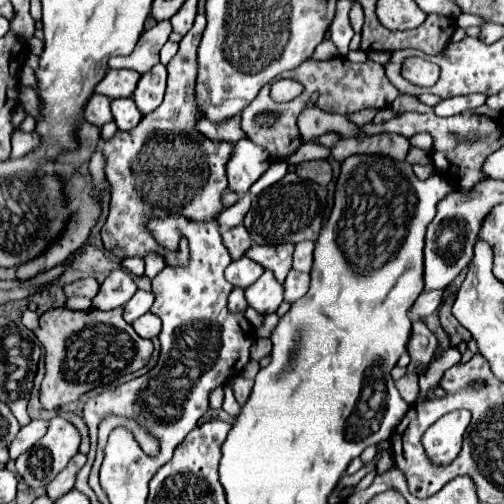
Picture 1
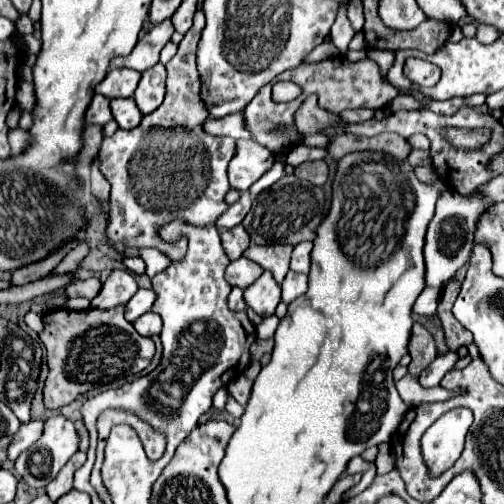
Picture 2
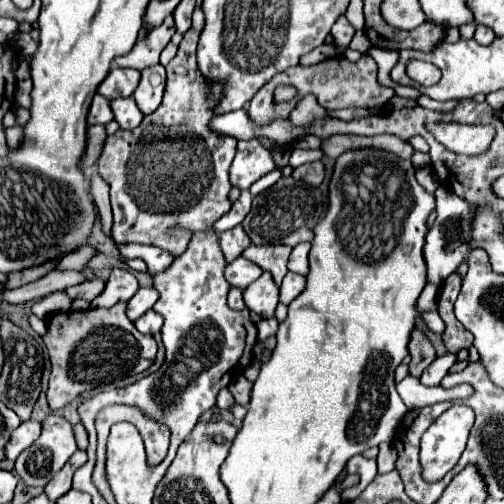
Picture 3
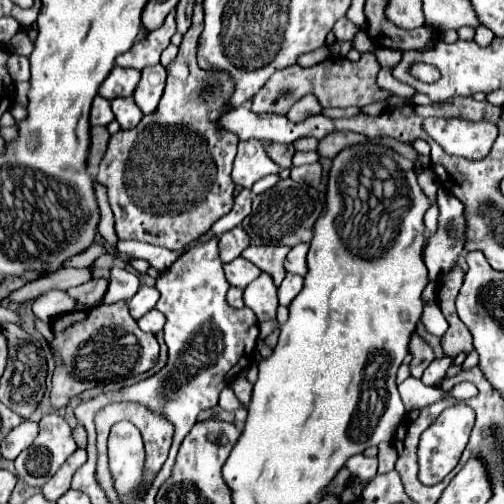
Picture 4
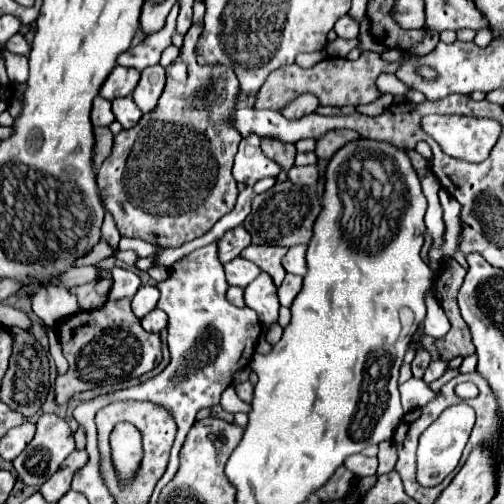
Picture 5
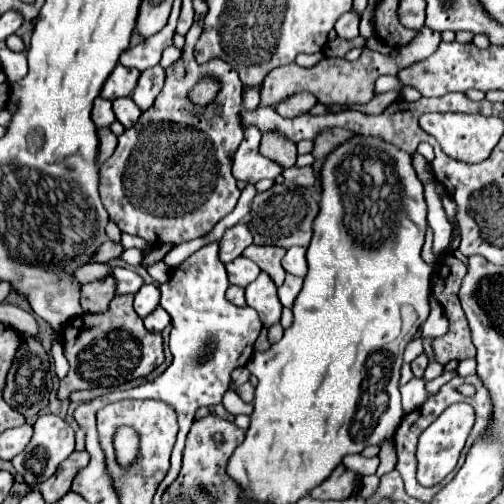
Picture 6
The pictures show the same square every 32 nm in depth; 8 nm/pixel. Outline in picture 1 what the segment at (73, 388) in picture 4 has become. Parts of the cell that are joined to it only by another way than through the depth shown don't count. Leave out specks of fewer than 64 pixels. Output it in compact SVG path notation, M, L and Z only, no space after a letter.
M68 306L50 308L40 316L40 326L34 336L42 342L46 350L46 374L40 384L40 402L46 410L70 404L82 394L106 386L120 374L132 374L146 366L152 356L152 342L140 338L134 328L124 322L122 308L110 312L102 310L72 310Z

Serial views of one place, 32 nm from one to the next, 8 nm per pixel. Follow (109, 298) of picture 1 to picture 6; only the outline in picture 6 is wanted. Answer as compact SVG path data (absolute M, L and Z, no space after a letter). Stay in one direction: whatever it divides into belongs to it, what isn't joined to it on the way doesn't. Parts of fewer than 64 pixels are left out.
M114 268L112 276L116 280L116 296L136 294L140 290L140 286L144 284L142 278L136 272L128 270L128 268Z

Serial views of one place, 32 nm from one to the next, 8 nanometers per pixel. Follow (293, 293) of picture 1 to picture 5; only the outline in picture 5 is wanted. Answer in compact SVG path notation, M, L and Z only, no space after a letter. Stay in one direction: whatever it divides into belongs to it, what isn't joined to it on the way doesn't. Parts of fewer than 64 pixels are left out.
M286 274L282 286L278 288L278 298L282 306L290 306L292 300L298 296L298 292L302 290L302 276L294 276L294 274Z

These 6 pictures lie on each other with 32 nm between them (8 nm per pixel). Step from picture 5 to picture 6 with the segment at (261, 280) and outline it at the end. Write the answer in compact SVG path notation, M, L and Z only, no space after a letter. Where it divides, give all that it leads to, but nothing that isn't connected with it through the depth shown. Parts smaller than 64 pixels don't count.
M260 272L260 276L246 286L246 304L258 312L266 328L280 320L282 304L276 294L276 284L266 272Z

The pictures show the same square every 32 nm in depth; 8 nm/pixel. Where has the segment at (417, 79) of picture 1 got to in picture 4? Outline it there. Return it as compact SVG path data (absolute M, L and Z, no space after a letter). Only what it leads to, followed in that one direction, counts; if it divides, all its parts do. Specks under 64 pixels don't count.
M416 62L410 70L412 70L414 78L418 78L418 80L422 80L422 82L426 82L426 84L432 84L432 82L436 82L436 80L440 78L440 72L438 72L434 66L430 66L430 64Z

